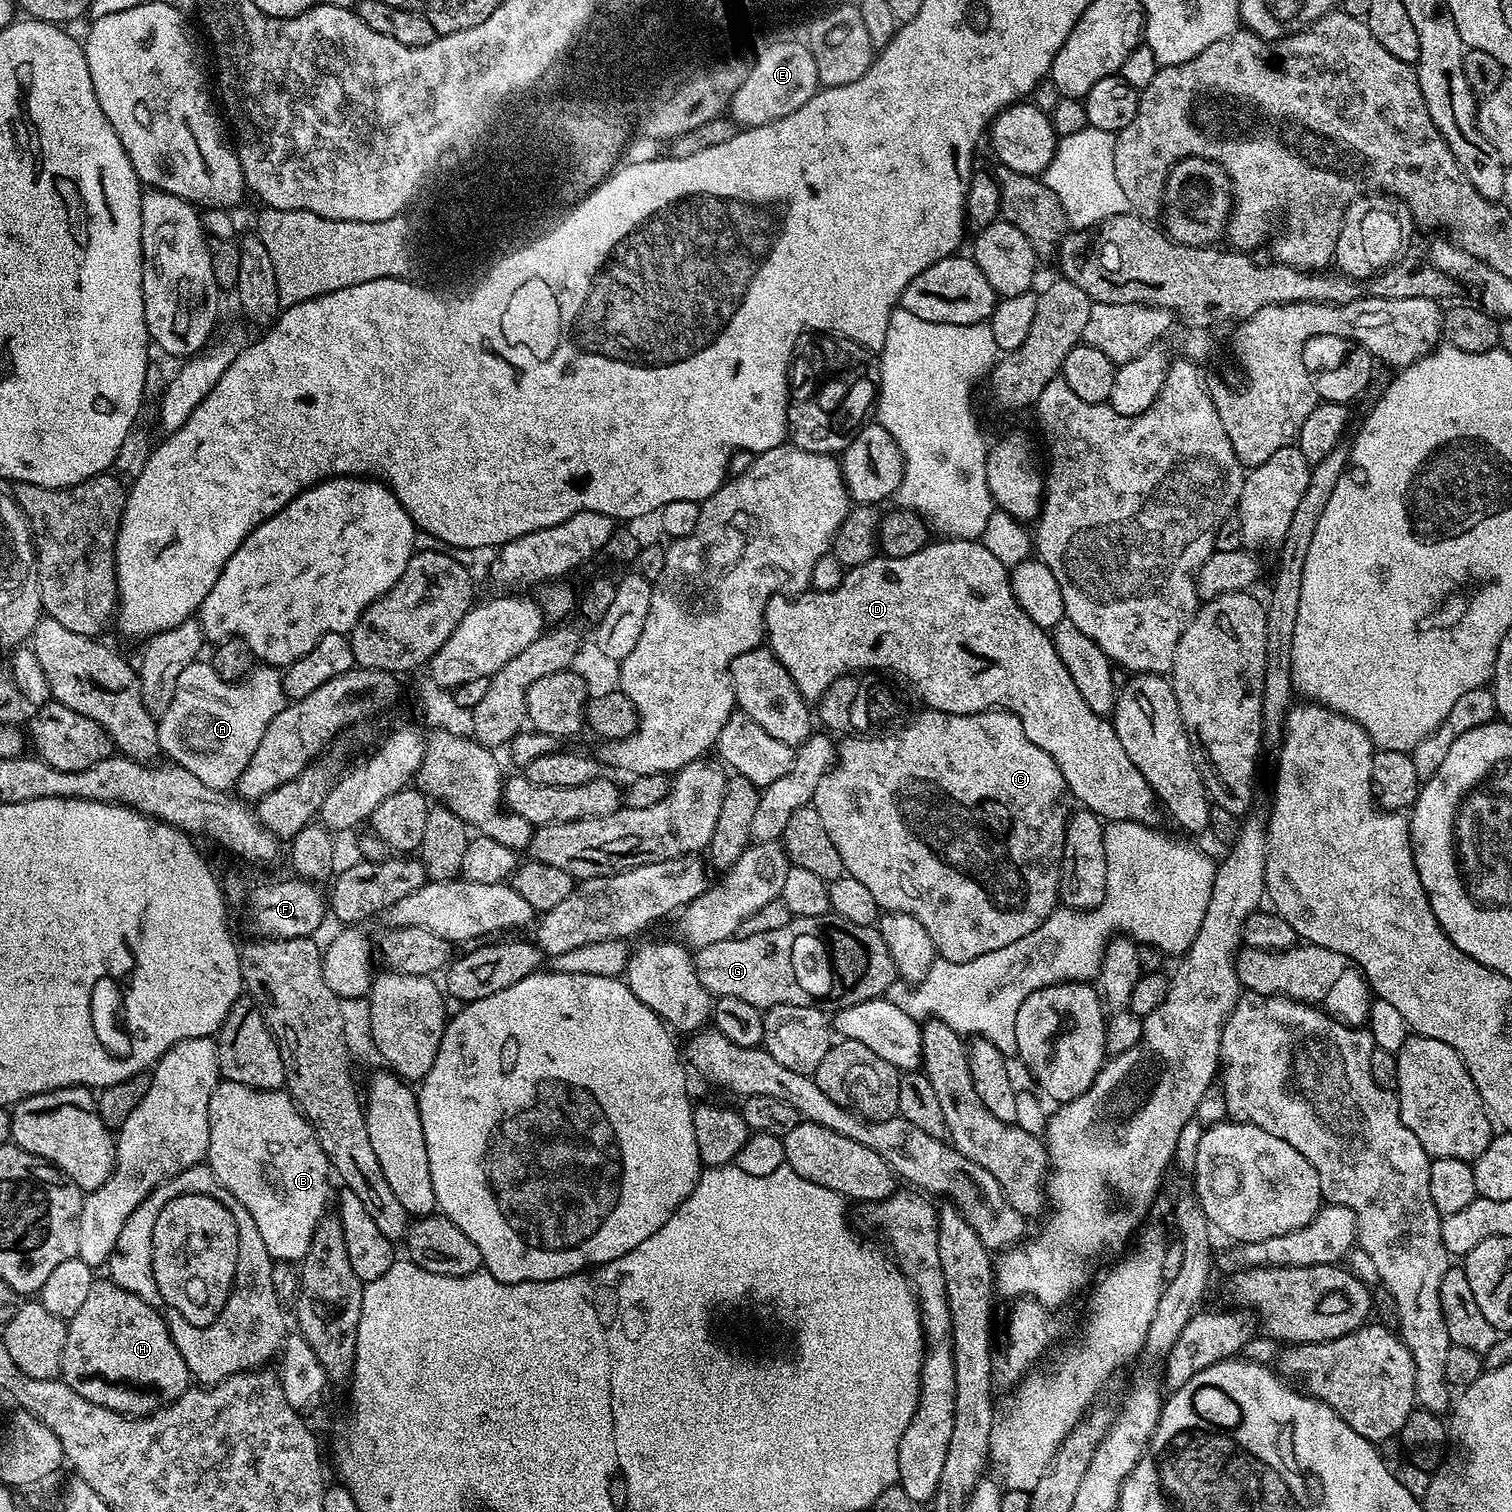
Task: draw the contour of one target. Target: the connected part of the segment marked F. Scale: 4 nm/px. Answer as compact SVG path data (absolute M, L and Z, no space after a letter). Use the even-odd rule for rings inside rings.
M303 878L292 880L276 880L273 884L260 884L256 889L249 891L248 900L248 928L251 935L256 938L298 938L311 937L312 932L320 928L320 923L326 916L326 896L319 892L313 881ZM252 892L252 893L251 893Z

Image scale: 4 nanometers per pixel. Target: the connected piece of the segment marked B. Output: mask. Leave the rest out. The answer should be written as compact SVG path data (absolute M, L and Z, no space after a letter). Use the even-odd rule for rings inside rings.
M221 1079L214 1094L210 1094L208 1121L210 1146L206 1157L207 1167L212 1169L220 1185L230 1190L230 1194L234 1194L242 1206L246 1206L273 1261L303 1260L306 1250L310 1250L310 1238L314 1238L314 1230L326 1214L327 1208L324 1207L328 1204L330 1165L310 1122L296 1107L295 1100L284 1090L258 1090Z

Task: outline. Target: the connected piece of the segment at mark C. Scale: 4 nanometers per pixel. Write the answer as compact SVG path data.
M924 710L921 716L913 715L903 728L895 732L848 734L841 740L844 741L839 741L836 763L824 775L822 782L818 782L811 807L815 808L818 818L822 818L822 826L826 826L826 834L830 834L830 842L837 847L838 854L842 854L845 873L866 885L874 902L878 902L884 912L914 914L914 918L918 918L918 922L926 926L926 934L930 934L936 945L939 959L970 962L970 958L990 954L990 950L1002 950L1002 946L1010 946L1010 942L1026 938L1030 930L1038 930L1038 926L1046 922L1048 915L1056 911L1064 839L1070 815L1070 793L1062 778L1062 770L1058 770L1054 758L1050 758L1050 754L1046 754L1042 746L1034 746L1034 742L1026 738L1022 722L1012 712L989 710L974 714L946 714Z

